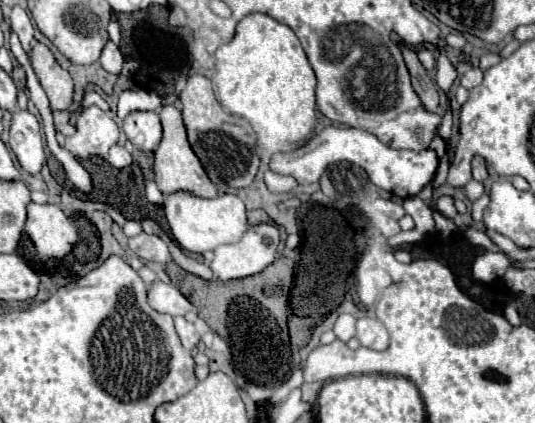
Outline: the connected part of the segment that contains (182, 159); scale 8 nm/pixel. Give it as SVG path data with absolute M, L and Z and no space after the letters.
M163 105L161 113L161 125L163 125L163 139L155 151L155 183L161 189L163 195L175 193L175 191L191 191L199 197L217 197L217 187L207 177L201 161L195 157L189 141L187 141L187 129L183 125L183 115L175 105Z

